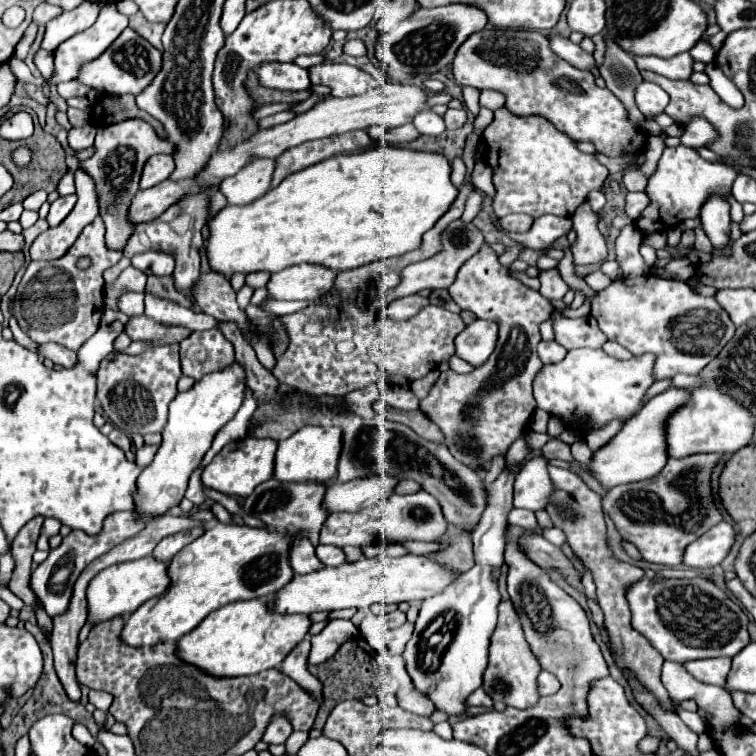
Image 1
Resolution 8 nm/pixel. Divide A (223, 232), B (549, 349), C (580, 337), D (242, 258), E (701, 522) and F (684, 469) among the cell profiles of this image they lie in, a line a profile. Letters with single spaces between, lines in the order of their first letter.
A D
B
C
E F

